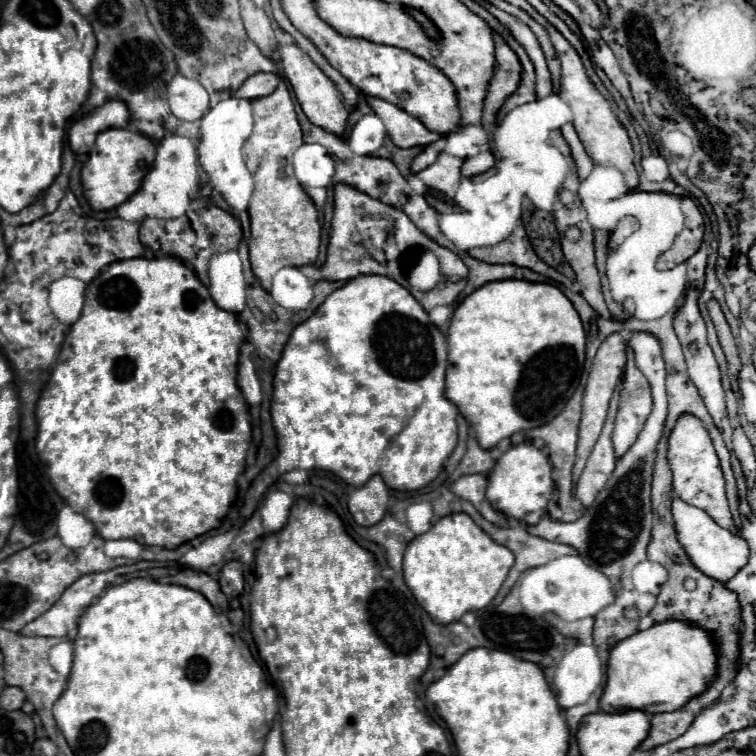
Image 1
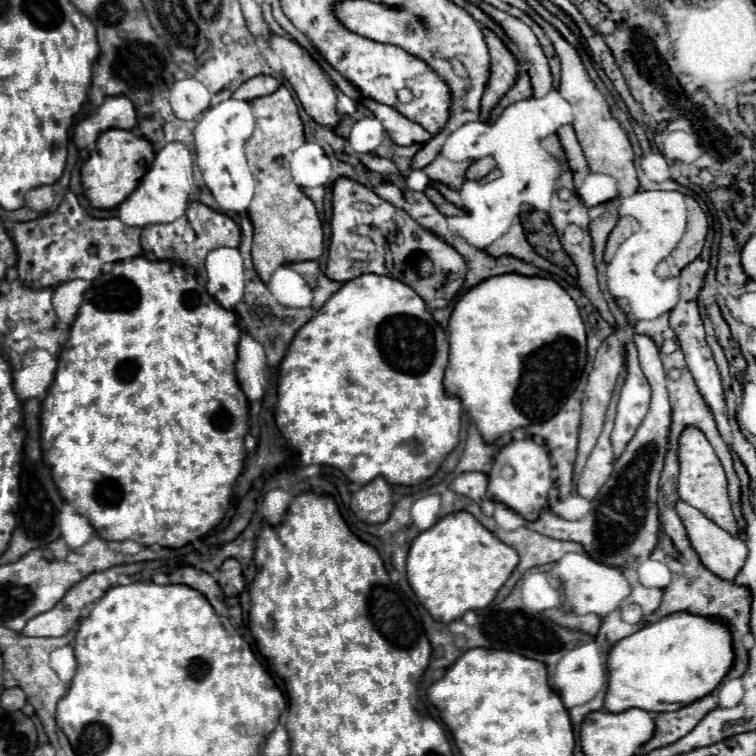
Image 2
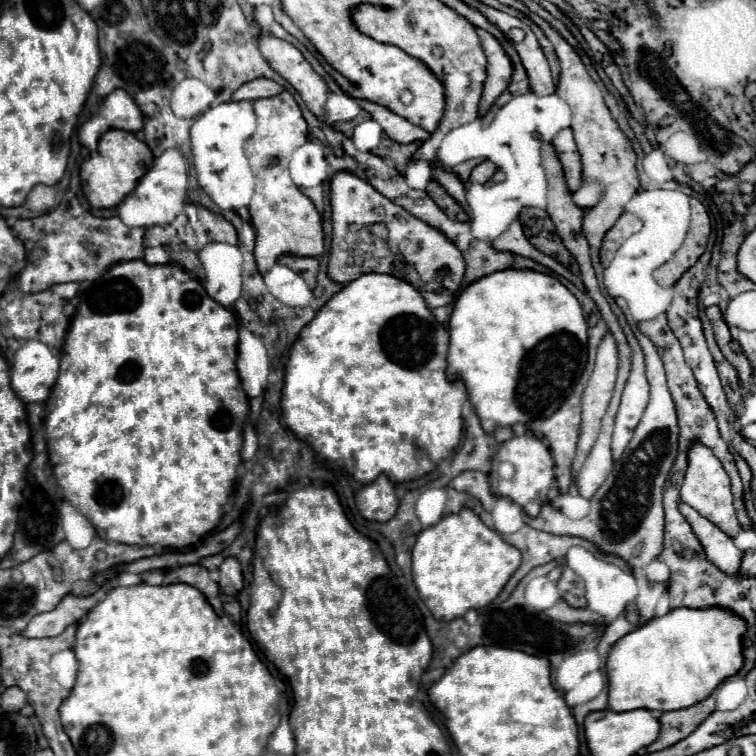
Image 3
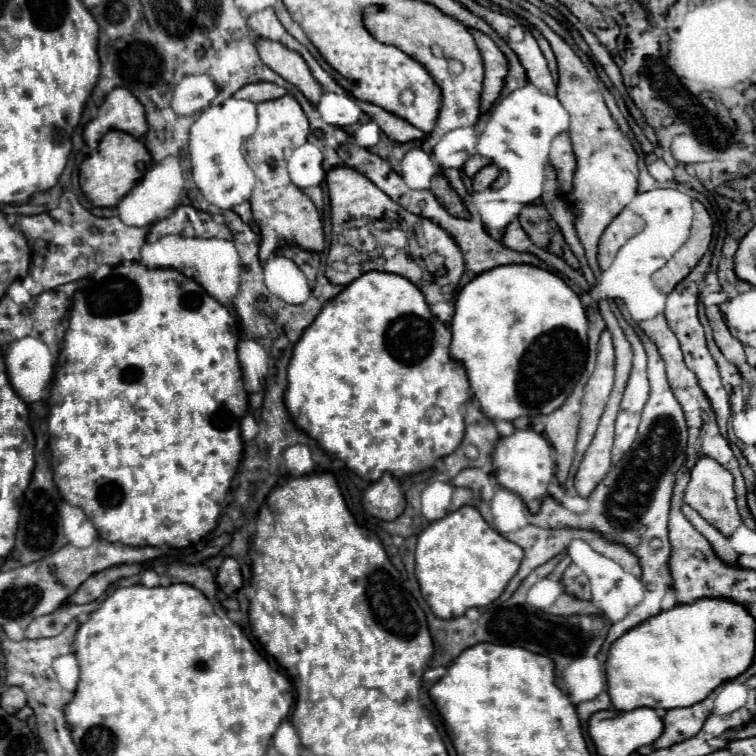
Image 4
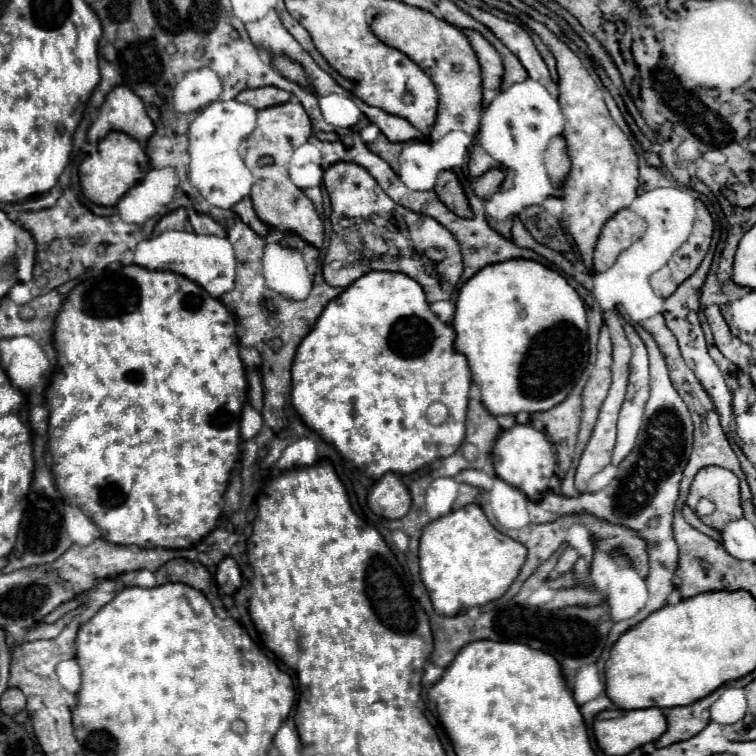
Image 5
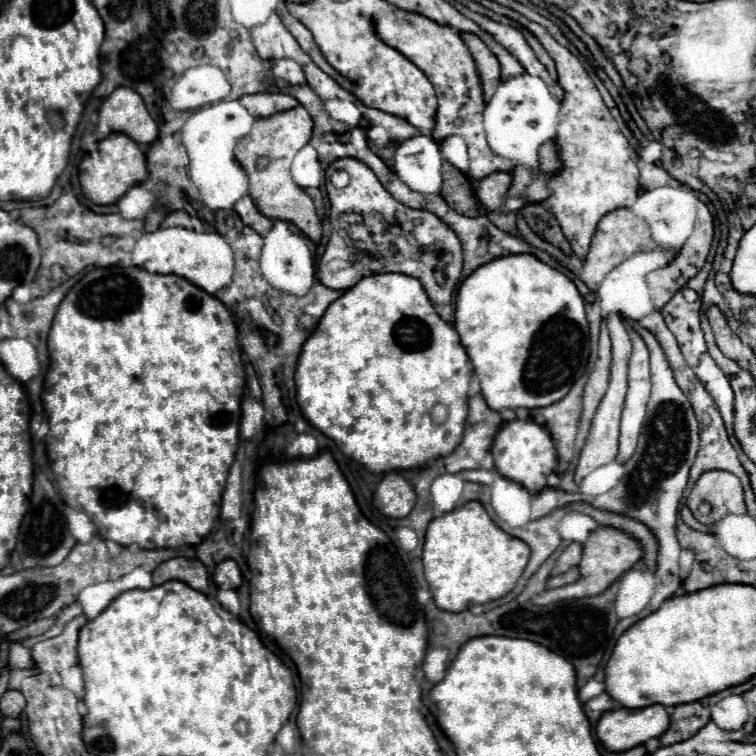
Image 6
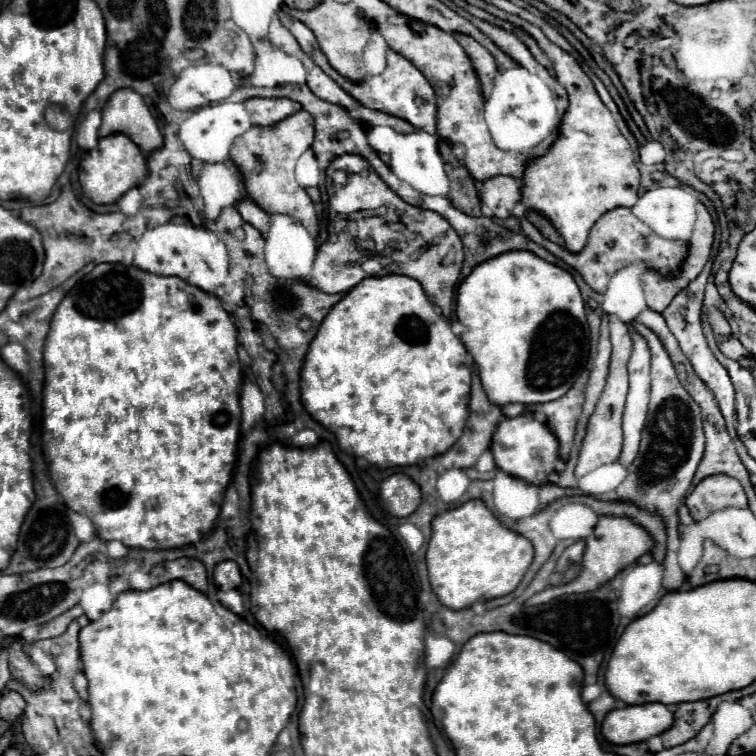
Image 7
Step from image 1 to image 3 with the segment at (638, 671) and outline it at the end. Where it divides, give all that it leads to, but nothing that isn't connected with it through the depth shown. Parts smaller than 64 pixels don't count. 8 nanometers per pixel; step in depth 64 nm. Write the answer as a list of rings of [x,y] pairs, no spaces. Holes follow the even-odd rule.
[[[676,608],[668,614],[646,622],[634,632],[620,638],[608,656],[608,708],[614,712],[626,712],[636,708],[646,710],[680,710],[688,708],[712,694],[712,690],[742,668],[742,634],[746,624],[740,616],[720,608]]]

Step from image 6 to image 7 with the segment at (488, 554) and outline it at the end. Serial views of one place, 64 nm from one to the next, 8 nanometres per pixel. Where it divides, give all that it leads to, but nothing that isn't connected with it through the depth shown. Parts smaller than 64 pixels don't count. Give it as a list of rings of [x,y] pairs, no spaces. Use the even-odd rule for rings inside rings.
[[[470,500],[432,520],[432,536],[426,550],[428,578],[440,604],[450,610],[470,608],[478,600],[510,594],[520,584],[532,558],[532,544],[502,526],[482,500]]]

